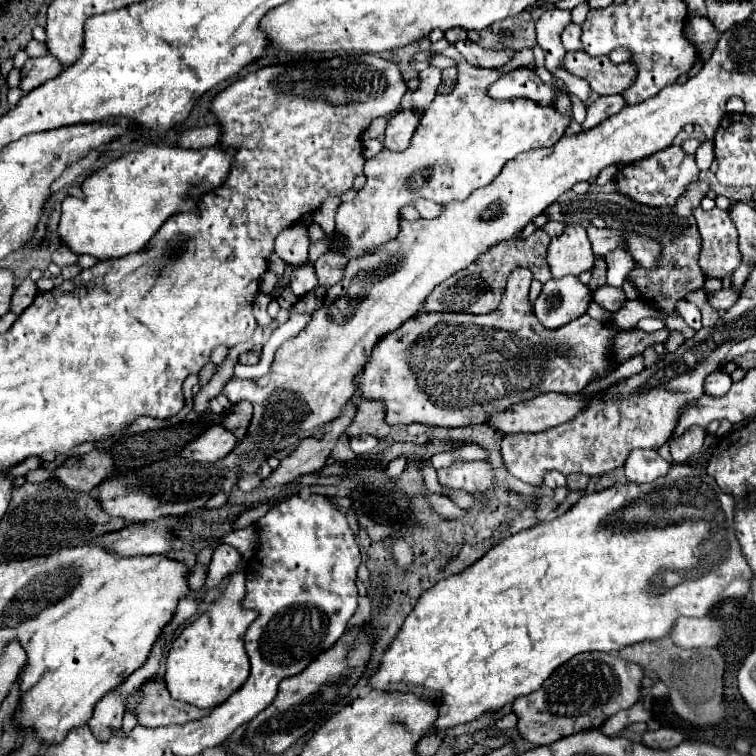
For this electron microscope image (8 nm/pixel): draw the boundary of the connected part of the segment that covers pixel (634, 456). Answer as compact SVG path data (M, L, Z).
M633 450L625 460L625 476L629 482L653 482L659 476L669 472L671 464L667 464L655 450Z

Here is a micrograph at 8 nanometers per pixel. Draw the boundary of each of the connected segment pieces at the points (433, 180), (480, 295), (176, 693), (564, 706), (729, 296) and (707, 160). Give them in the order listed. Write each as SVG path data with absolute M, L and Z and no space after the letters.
M453 46L438 53L431 52L425 62L429 64L435 54L459 62L459 80L449 94L437 96L427 108L405 152L383 150L365 162L367 184L357 192L353 202L341 204L337 212L335 232L343 238L343 246L339 250L325 252L315 262L319 284L325 288L341 280L345 260L369 254L379 244L397 236L399 210L411 204L415 198L429 198L437 204L465 200L465 196L469 196L473 190L493 182L505 162L509 162L513 156L533 148L553 146L571 124L571 116L563 116L555 106L541 106L529 98L493 100L487 88L503 76L501 70L475 68L461 60Z
M537 230L533 236L523 240L505 240L497 246L493 246L489 252L485 252L481 258L477 258L465 272L457 272L449 276L445 282L441 282L425 300L423 310L425 312L439 312L439 306L447 304L449 312L471 312L471 314L487 314L493 312L501 300L501 294L505 290L505 282L509 272L515 266L525 266L533 272L533 278L541 280L543 284L551 280L551 270L547 264L547 246L551 238L547 232Z
M235 572L229 586L193 624L185 626L173 640L165 658L165 684L173 700L193 704L197 708L215 708L223 704L249 678L249 658L243 646L243 634L257 618L257 610L243 608L245 574Z
M585 652L559 666L539 690L519 696L513 702L513 712L519 716L519 732L531 744L553 744L565 736L601 728L607 718L623 708L631 708L641 698L643 668L623 660L619 654Z
M723 288L715 294L711 294L707 300L715 310L727 310L735 304L735 300L741 296L741 290L733 290L733 288Z
M709 140L701 142L701 146L699 146L699 148L697 148L697 152L695 152L695 160L697 160L699 170L709 170L709 166L711 166L713 158L715 158L713 142L709 142Z

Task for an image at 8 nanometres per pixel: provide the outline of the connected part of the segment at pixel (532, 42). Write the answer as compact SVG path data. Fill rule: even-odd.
M519 12L517 16L511 16L491 28L469 32L469 40L485 48L493 48L497 44L501 48L509 48L515 52L521 48L533 48L537 46L535 20L529 12Z

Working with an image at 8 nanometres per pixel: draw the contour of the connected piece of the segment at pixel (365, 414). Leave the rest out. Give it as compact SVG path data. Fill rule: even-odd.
M359 400L357 420L349 426L347 436L371 434L375 438L385 438L391 432L391 426L385 422L385 404L381 400Z

